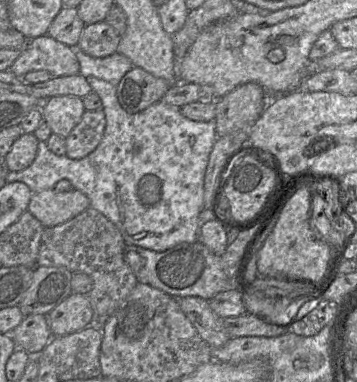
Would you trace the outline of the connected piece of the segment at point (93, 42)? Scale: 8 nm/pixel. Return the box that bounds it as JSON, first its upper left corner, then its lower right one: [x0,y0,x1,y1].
[77,21,123,57]

